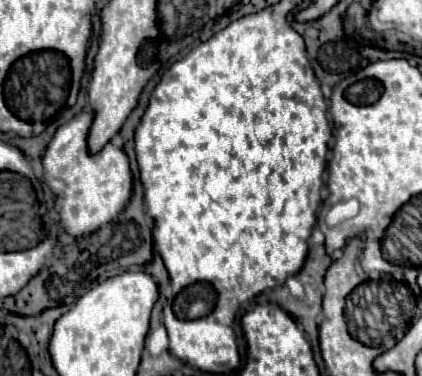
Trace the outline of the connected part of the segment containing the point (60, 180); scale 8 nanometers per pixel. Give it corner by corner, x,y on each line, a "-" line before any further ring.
84,112
72,118
68,124
60,126
42,156
42,168
44,168
42,182
54,192
56,202
60,202
62,196
62,208
60,208
62,230
66,230
66,234
74,238
88,236
96,232
100,226
108,224
112,218
116,218
116,214
128,204
132,194
132,174
128,158
122,152
122,148
110,142
98,154
88,156
86,136
90,122
92,114

